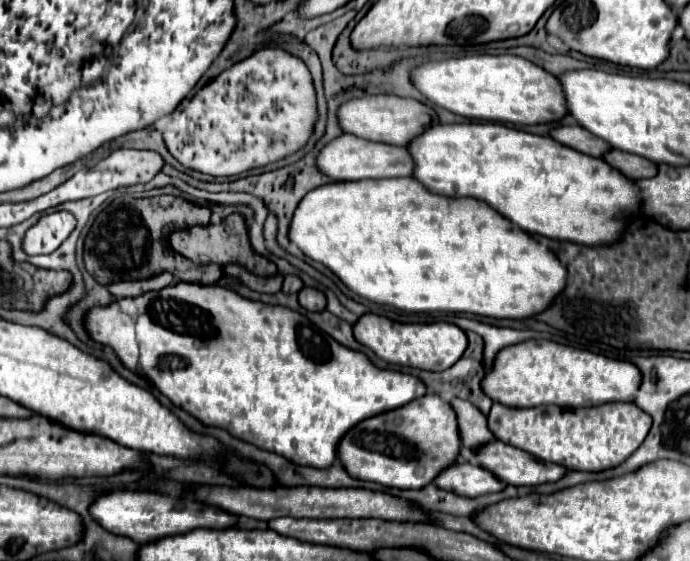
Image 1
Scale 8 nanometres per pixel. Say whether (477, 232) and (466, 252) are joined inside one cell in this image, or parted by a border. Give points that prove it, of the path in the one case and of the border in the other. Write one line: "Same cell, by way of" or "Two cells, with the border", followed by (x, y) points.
Same cell, by way of (472, 242)

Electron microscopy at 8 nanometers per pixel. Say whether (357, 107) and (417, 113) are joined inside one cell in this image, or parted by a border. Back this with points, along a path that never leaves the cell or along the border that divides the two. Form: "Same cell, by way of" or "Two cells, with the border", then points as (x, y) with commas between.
Same cell, by way of (401, 108)

